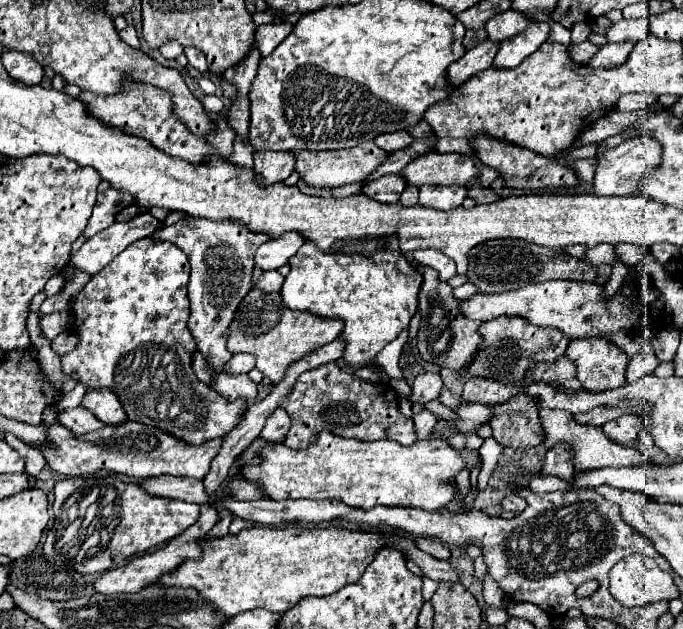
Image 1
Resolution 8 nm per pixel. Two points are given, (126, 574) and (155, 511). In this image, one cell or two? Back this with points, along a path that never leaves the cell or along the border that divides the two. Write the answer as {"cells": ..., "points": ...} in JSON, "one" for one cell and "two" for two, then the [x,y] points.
{"cells":"two","points":[[98,575],[116,566],[125,564],[135,555],[147,553],[147,551],[153,550],[181,536],[198,521],[201,514],[200,505]]}

